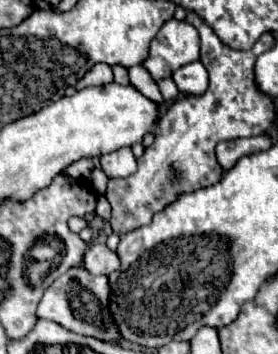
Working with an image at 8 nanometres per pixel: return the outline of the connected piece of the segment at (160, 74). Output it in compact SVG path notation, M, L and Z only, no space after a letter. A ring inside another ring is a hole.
M173 18L165 22L159 34L153 38L149 56L143 62L143 66L151 74L151 78L157 82L163 78L171 78L171 74L177 68L195 60L199 60L197 30L185 20Z

